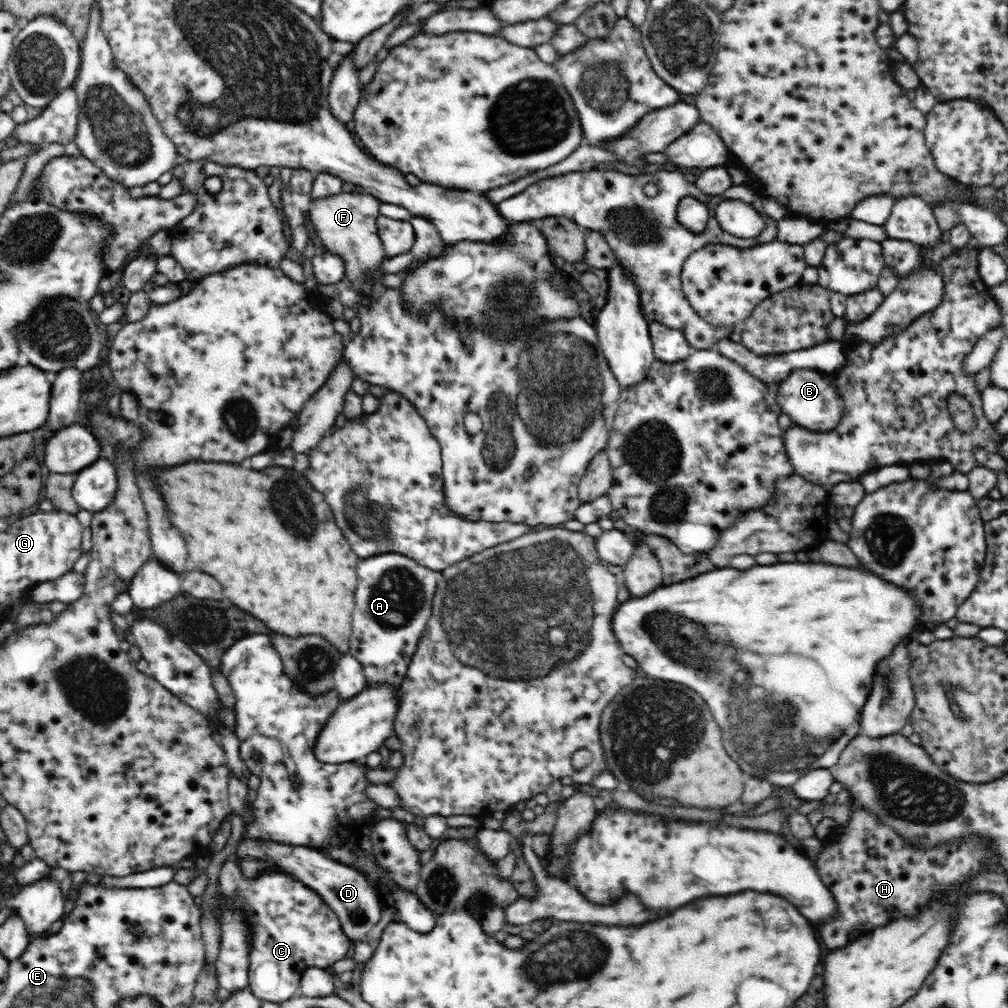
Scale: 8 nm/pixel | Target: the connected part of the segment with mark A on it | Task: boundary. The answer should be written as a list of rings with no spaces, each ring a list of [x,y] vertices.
[[[380,554],[358,564],[358,588],[356,588],[356,610],[352,612],[352,636],[349,653],[360,662],[367,680],[367,686],[391,684],[401,688],[406,680],[406,672],[416,652],[418,640],[426,630],[432,616],[432,598],[440,580],[440,572],[420,566],[415,560],[403,554]]]

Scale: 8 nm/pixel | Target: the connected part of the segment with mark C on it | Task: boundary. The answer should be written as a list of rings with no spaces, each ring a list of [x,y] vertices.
[[[228,859],[222,864],[219,873],[217,896],[229,896],[235,900],[235,906],[243,912],[249,926],[249,989],[259,1000],[280,1004],[291,1000],[299,987],[300,974],[307,968],[326,968],[334,962],[346,958],[348,948],[353,943],[342,931],[342,924],[336,913],[324,902],[316,891],[308,888],[288,873],[264,873],[248,879],[237,864]]]

